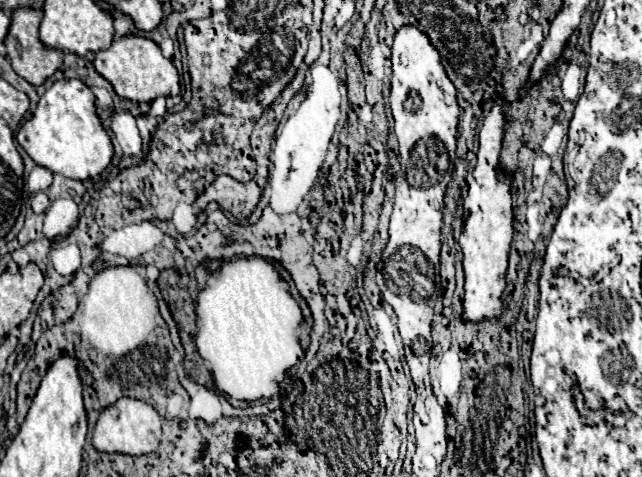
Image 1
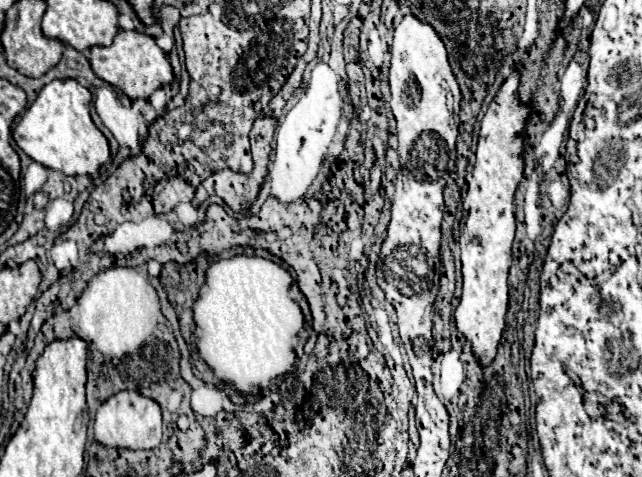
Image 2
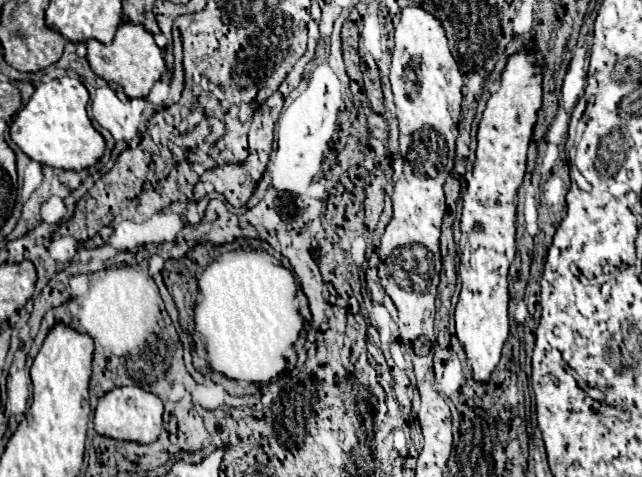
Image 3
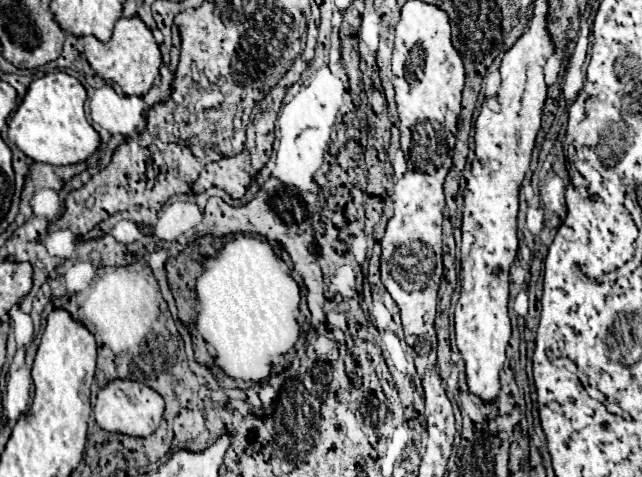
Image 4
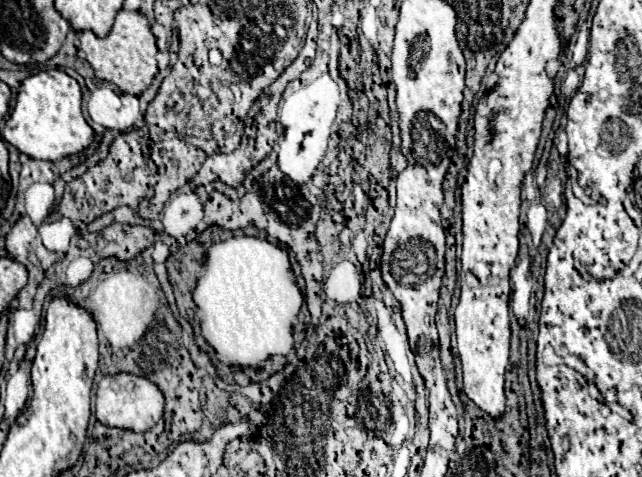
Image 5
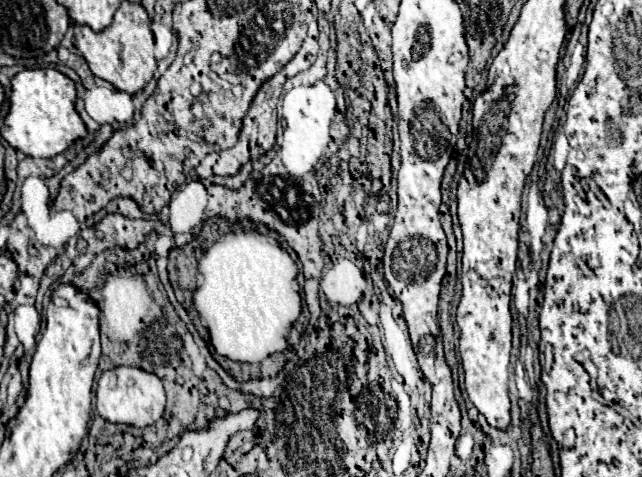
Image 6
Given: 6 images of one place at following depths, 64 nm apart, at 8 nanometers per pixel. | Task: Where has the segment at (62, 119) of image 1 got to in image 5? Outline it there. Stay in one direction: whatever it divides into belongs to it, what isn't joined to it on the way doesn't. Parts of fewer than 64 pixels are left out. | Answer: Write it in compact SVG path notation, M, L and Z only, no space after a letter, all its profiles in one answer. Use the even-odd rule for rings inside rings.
M58 68L26 76L20 82L16 104L12 116L8 118L8 126L4 126L2 130L2 136L22 154L38 160L56 162L62 156L82 152L84 148L90 146L94 130L86 124L80 102L82 102L82 92L78 82Z

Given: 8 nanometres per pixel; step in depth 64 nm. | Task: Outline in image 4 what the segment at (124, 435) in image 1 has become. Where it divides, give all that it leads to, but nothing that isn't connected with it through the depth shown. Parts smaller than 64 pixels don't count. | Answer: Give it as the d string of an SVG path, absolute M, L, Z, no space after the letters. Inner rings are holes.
M112 380L106 382L106 386L100 388L98 398L96 398L96 406L94 406L94 414L96 414L96 424L108 432L120 432L120 434L128 434L128 436L150 436L160 420L162 420L162 412L164 412L164 400L162 396L148 388L146 384L140 384L138 380Z

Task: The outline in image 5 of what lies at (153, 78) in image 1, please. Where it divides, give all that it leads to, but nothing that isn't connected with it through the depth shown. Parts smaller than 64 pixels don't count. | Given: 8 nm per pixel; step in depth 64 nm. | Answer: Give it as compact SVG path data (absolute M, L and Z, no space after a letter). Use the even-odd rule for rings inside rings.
M122 8L114 20L110 34L104 38L98 38L94 32L88 32L88 30L76 32L76 34L80 40L80 52L88 60L92 70L96 72L96 78L112 82L122 92L136 94L136 96L142 94L152 84L152 78L158 72L158 64L154 58L156 56L156 38L142 12L138 12L138 10L132 12L132 10Z

